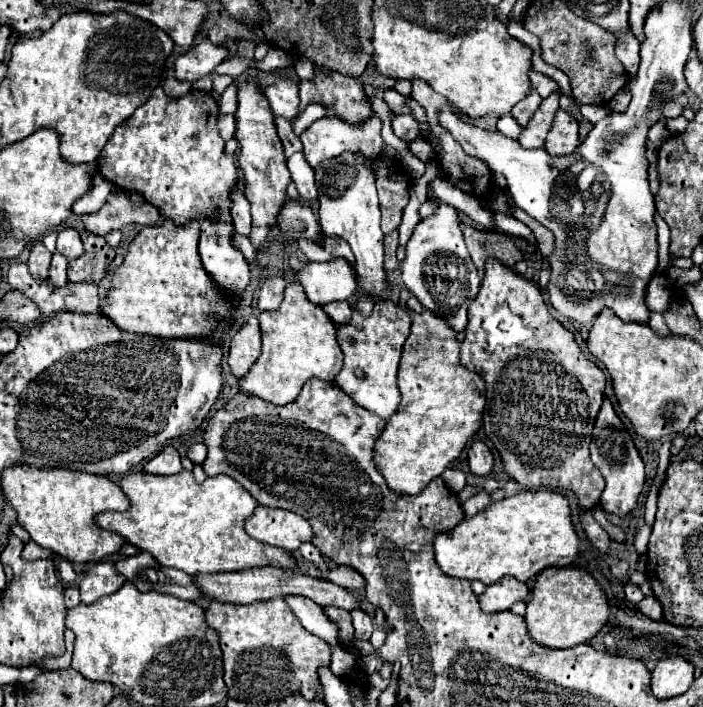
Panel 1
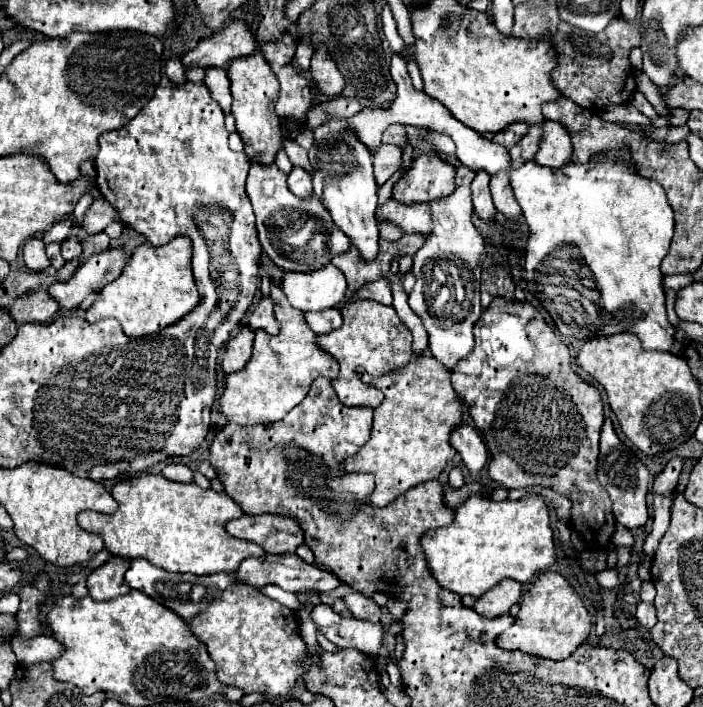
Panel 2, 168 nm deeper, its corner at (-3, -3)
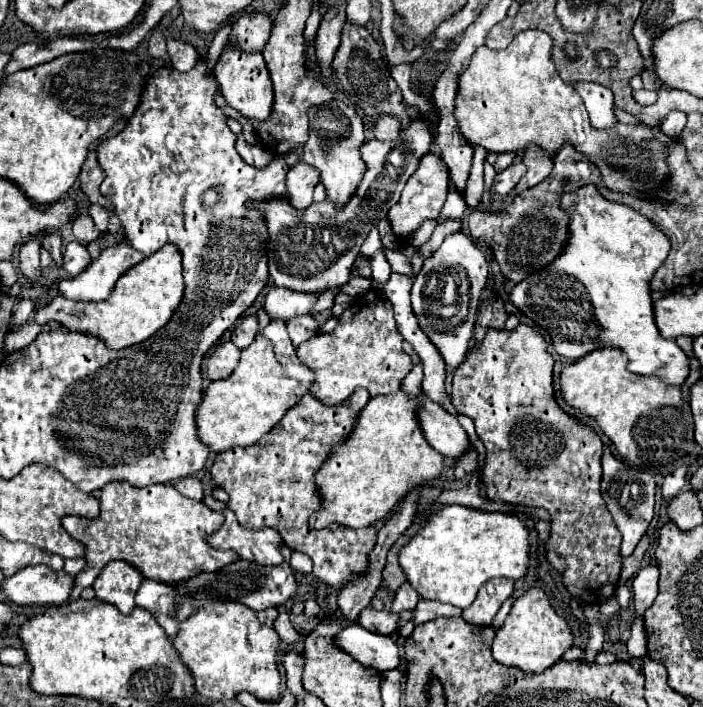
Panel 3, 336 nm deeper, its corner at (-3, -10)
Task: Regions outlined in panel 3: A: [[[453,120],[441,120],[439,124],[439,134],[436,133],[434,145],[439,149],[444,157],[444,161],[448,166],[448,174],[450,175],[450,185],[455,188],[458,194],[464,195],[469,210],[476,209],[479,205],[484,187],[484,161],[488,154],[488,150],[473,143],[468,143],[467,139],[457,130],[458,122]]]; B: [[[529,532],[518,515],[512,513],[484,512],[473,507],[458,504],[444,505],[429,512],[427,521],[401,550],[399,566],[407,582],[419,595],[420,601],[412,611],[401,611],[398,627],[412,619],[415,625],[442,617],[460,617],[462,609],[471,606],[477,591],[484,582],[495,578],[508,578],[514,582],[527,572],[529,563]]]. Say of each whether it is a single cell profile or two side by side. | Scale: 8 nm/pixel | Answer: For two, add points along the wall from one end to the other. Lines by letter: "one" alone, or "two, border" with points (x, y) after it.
A: two, border (469, 143), (472, 157), (464, 194)
B: two, border (420, 601), (435, 600), (455, 605), (461, 609)

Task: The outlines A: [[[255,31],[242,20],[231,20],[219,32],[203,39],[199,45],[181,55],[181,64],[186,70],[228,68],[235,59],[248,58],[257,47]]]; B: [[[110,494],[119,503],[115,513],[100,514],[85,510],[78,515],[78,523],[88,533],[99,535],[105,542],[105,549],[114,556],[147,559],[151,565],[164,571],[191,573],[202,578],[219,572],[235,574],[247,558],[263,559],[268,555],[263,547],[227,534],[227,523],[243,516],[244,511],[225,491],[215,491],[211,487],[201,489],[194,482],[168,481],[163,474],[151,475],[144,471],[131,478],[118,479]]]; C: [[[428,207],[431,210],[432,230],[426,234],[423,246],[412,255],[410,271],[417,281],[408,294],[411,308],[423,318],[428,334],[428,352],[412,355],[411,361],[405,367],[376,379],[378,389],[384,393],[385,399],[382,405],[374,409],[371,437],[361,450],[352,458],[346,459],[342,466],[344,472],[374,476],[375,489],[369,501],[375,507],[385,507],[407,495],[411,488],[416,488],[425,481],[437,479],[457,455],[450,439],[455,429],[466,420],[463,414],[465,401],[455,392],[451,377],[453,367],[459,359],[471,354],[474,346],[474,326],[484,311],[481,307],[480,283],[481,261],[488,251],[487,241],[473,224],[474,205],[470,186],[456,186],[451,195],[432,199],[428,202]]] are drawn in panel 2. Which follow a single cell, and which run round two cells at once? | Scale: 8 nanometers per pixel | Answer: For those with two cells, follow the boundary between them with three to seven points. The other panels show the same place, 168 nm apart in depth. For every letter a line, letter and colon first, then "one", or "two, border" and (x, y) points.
A: one
B: one
C: two, border (428, 352), (440, 360), (452, 369)

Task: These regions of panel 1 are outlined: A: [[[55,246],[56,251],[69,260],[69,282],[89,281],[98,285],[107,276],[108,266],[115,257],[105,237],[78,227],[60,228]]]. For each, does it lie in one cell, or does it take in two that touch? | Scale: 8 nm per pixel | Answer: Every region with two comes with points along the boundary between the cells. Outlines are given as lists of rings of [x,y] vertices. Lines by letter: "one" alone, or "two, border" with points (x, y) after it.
A: two, border (80, 228), (78, 233), (83, 252), (69, 261)

